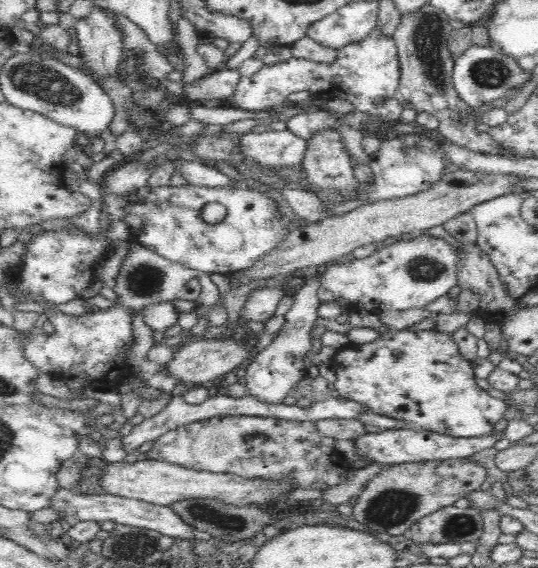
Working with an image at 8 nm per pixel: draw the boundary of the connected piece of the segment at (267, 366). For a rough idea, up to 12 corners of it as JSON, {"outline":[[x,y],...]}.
{"outline":[[319,277],[297,283],[293,306],[241,380],[247,395],[282,402],[317,349]]}

